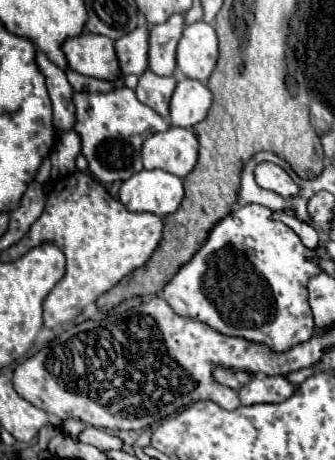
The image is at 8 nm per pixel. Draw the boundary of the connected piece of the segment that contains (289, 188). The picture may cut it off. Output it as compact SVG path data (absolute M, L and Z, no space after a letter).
M260 162L254 168L254 178L260 188L272 190L284 198L294 198L300 194L300 186L290 178L290 174L274 162Z

